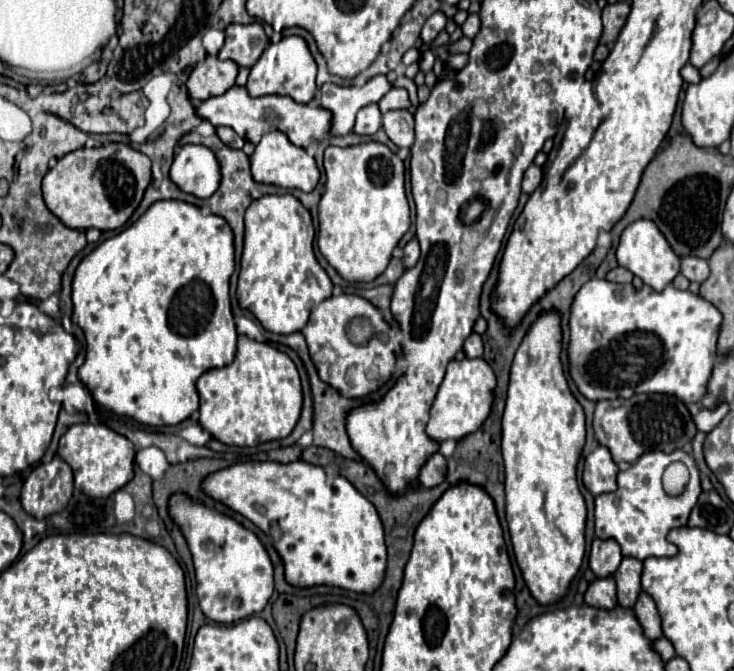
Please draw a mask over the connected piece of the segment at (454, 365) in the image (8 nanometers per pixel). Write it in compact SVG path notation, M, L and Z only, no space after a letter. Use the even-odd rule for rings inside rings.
M483 359L451 361L447 365L445 379L431 405L429 423L427 423L429 439L437 443L447 441L447 439L459 441L465 435L475 433L483 425L483 421L489 417L489 409L493 403L493 389L495 389L495 375Z

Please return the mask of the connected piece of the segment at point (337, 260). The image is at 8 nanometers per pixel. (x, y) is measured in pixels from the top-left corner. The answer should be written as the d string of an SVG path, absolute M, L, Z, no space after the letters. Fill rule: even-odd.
M383 143L325 149L325 193L318 205L317 247L327 263L347 281L379 277L397 243L411 225L405 197L405 165Z

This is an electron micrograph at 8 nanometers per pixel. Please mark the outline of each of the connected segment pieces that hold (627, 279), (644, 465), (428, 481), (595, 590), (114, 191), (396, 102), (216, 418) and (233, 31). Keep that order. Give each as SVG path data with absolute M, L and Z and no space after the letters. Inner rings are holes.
M615 267L615 269L611 269L607 273L605 279L607 281L617 281L617 283L631 283L633 281L633 273L629 269L625 269L625 267Z
M675 449L671 453L665 451L643 453L635 463L629 465L629 469L619 471L617 485L619 485L617 491L603 493L607 495L603 497L603 503L599 497L595 497L595 535L599 539L615 539L621 545L621 553L625 557L635 557L639 561L647 557L673 557L677 553L677 547L667 541L667 533L687 523L687 517L701 493L699 469L693 457L681 449ZM673 461L681 461L689 465L689 473L691 473L685 491L679 495L665 493L661 485L661 475L665 467Z
M437 451L437 453L433 453L425 463L423 463L423 467L419 469L419 475L417 475L417 479L419 479L419 483L423 485L423 487L435 487L435 485L439 485L443 479L445 479L445 457Z
M603 577L595 579L589 589L585 591L585 603L599 607L599 609L613 609L617 605L617 591L615 591L615 579Z
M109 143L99 149L77 149L57 161L43 177L43 199L47 209L69 229L113 231L123 227L151 181L151 161L147 155L125 143Z
M393 87L381 101L379 101L379 109L383 113L391 111L391 109L409 109L409 99L407 99L407 89L399 89Z
M239 335L237 353L231 365L221 367L221 369L209 369L197 379L197 393L201 399L199 425L207 433L211 433L211 437L215 437L217 441L225 445L235 445L235 447L253 447L259 443L285 439L293 431L295 423L299 421L301 401L303 401L301 381L299 381L295 363L285 353L277 351L275 347L253 341L245 335Z
M259 23L251 25L229 25L225 29L225 45L219 51L219 59L231 59L237 65L253 67L267 47L269 39Z

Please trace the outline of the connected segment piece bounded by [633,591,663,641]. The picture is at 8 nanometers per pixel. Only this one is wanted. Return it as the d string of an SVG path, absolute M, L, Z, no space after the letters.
M641 591L639 593L639 599L635 603L635 613L637 613L637 619L645 631L645 635L649 639L659 639L663 633L661 633L661 619L659 619L659 613L657 613L657 607L655 607L655 601L645 593Z

